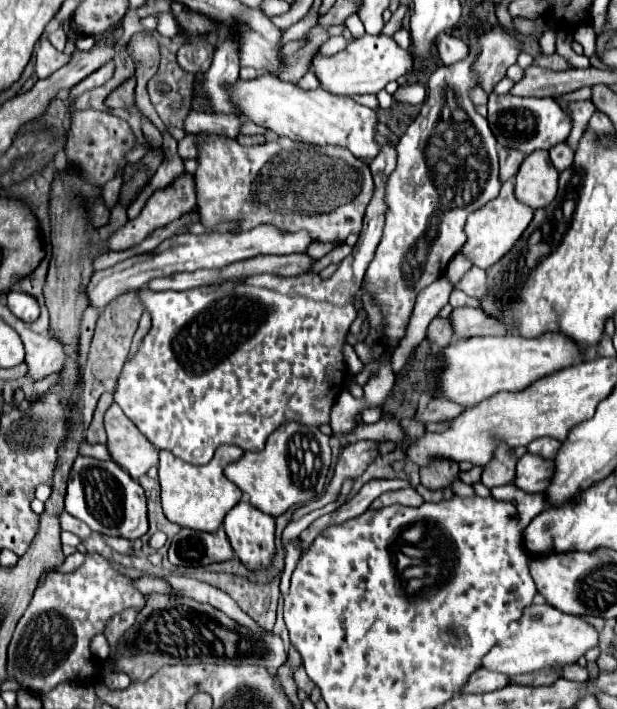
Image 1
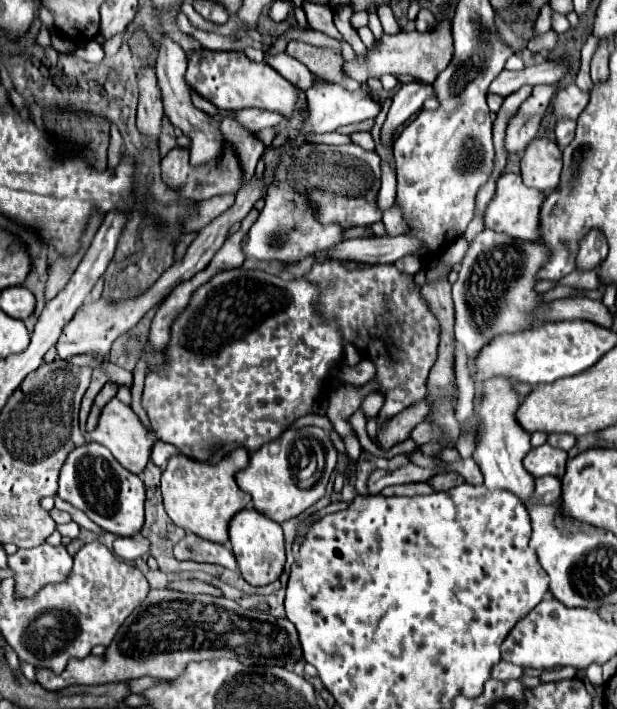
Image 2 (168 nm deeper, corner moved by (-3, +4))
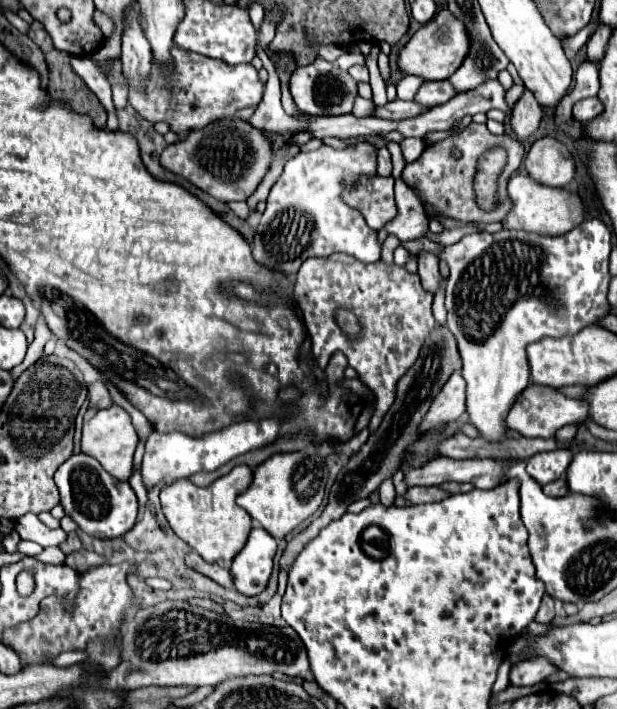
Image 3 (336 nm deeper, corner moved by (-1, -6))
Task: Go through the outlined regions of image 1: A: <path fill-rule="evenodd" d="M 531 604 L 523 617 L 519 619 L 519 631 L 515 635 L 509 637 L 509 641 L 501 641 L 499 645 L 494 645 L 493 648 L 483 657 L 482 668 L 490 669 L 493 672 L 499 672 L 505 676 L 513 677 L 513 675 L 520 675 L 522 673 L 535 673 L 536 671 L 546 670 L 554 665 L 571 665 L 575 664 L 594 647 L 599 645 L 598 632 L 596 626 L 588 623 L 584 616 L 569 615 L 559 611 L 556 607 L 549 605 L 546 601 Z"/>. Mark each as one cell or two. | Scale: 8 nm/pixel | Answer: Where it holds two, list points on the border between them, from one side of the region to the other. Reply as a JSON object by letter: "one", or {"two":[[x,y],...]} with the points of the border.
{"A":"one"}

